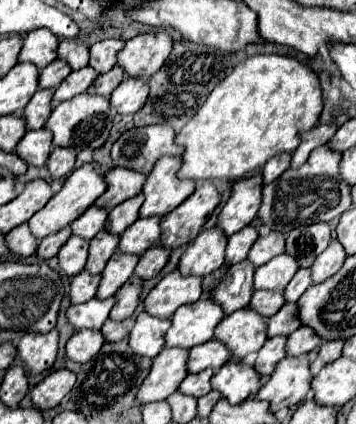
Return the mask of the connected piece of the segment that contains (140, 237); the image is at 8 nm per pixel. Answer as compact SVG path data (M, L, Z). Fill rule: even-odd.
M162 216L138 218L132 226L124 230L118 248L128 254L138 254L138 256L144 254L160 238L160 220Z

